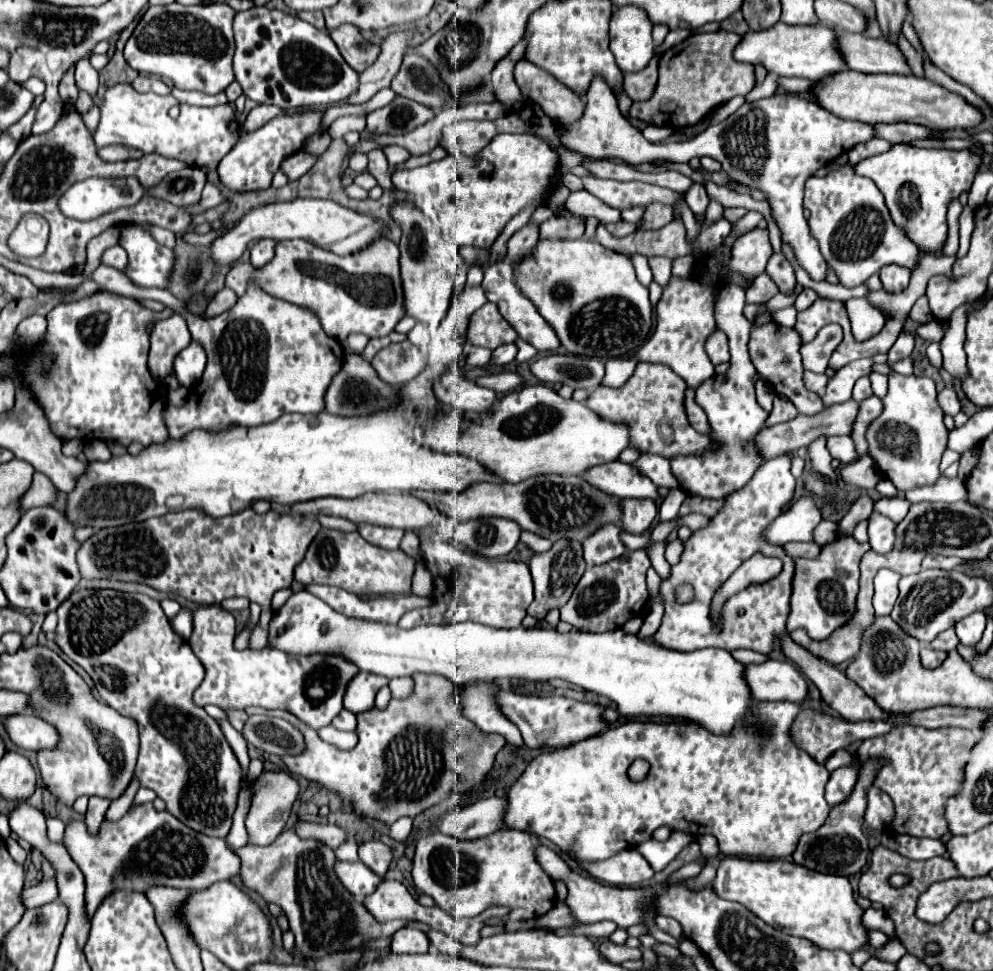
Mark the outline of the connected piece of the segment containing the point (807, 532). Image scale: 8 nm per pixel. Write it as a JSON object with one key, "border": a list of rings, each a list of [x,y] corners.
{"border":[[[806,493],[764,529],[764,539],[776,545],[788,541],[812,541],[812,531],[818,523],[820,509],[816,507],[816,499]]]}

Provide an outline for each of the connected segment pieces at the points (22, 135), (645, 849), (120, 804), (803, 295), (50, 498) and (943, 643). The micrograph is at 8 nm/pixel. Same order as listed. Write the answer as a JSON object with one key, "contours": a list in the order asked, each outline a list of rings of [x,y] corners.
{"contours":[[[[30,109],[20,121],[16,121],[16,123],[8,129],[8,133],[10,133],[16,141],[26,139],[26,137],[30,135],[30,127],[32,127],[32,123],[34,123],[34,115],[36,115],[36,109]]],[[[674,831],[668,841],[660,843],[656,839],[648,839],[646,843],[640,843],[638,851],[640,851],[640,855],[644,855],[644,859],[650,863],[650,867],[654,871],[662,871],[692,841],[694,841],[694,837],[690,837],[688,833]]],[[[132,777],[132,781],[130,781],[130,785],[126,787],[124,795],[120,795],[120,799],[114,799],[114,801],[112,801],[112,805],[110,805],[108,813],[106,813],[106,819],[120,819],[120,817],[130,809],[130,805],[132,805],[132,801],[134,801],[134,795],[136,795],[138,787],[140,787],[138,779]]],[[[804,287],[804,289],[800,291],[800,295],[796,297],[796,301],[794,301],[794,307],[796,307],[798,311],[804,311],[804,309],[808,309],[816,299],[818,299],[818,293],[816,293],[814,289]]],[[[34,473],[32,487],[26,491],[26,495],[20,499],[20,509],[32,509],[32,507],[44,507],[52,505],[56,499],[56,489],[42,473]]],[[[948,629],[948,631],[942,631],[940,637],[936,637],[936,639],[930,643],[930,647],[932,647],[932,649],[938,649],[938,651],[952,651],[952,649],[956,649],[958,643],[960,643],[960,641],[958,641],[958,637],[954,635],[954,629]]]]}

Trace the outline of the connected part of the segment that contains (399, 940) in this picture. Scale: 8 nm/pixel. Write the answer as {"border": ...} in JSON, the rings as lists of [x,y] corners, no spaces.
{"border":[[[404,927],[404,929],[396,931],[390,949],[396,953],[426,953],[428,947],[430,947],[430,941],[428,941],[426,933]]]}

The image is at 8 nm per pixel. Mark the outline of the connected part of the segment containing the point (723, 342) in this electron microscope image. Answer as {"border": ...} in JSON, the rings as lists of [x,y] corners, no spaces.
{"border":[[[716,331],[714,335],[710,335],[710,339],[708,339],[708,343],[706,343],[706,353],[708,353],[708,357],[710,357],[710,361],[712,361],[714,365],[730,361],[728,337],[726,337],[722,331]]]}

